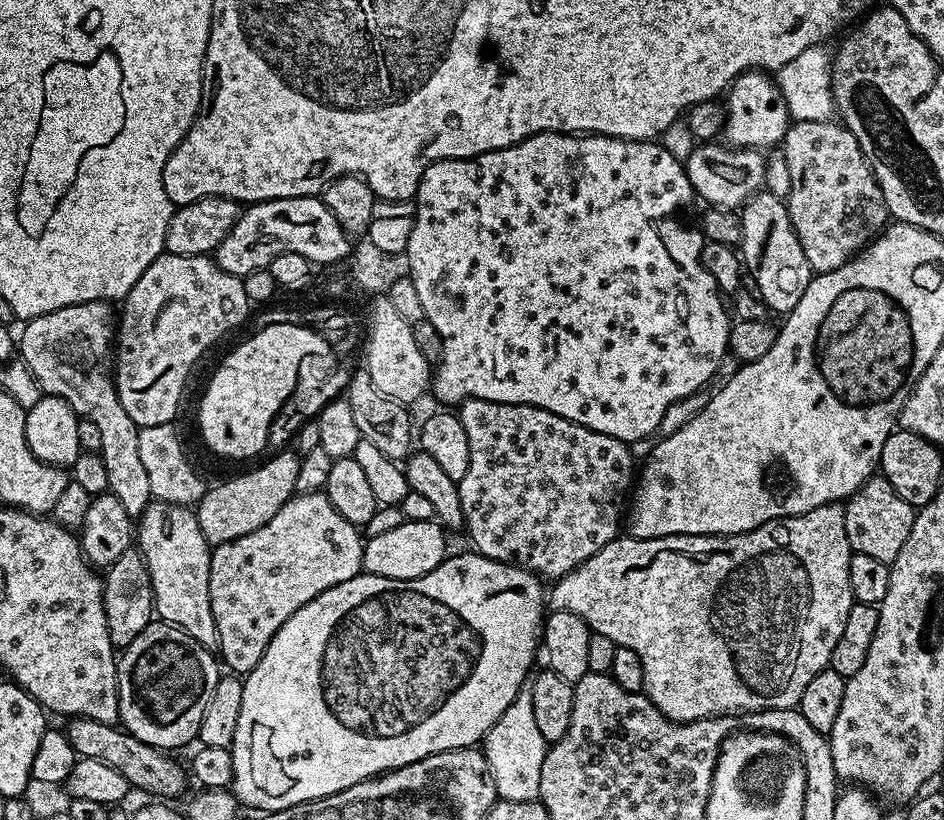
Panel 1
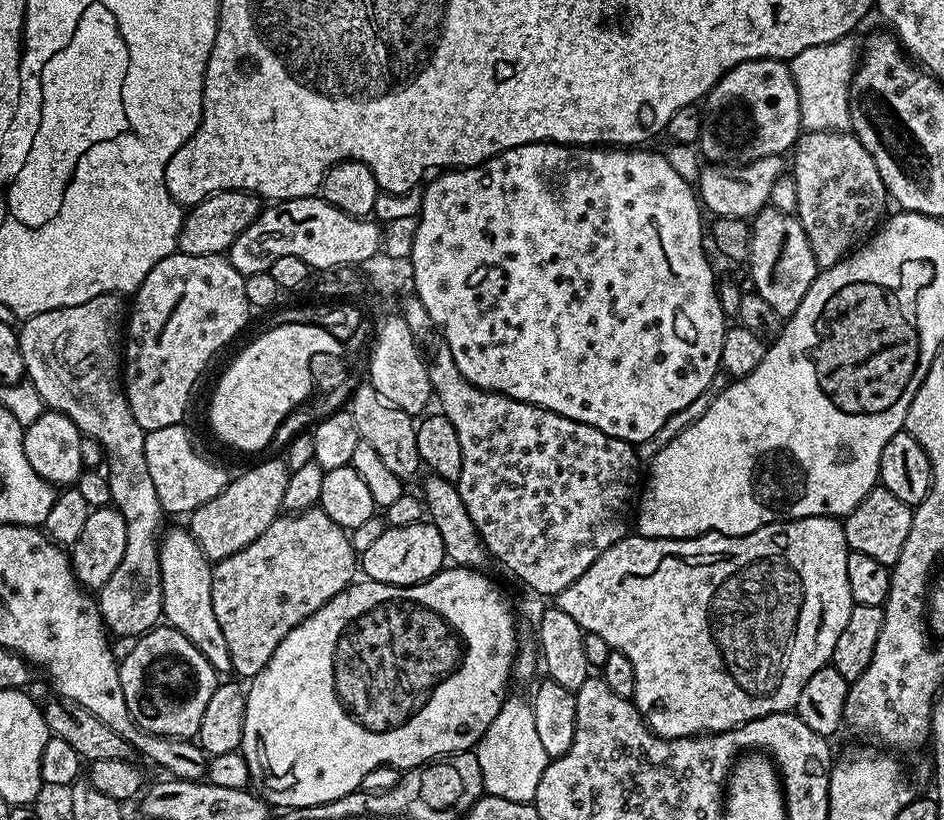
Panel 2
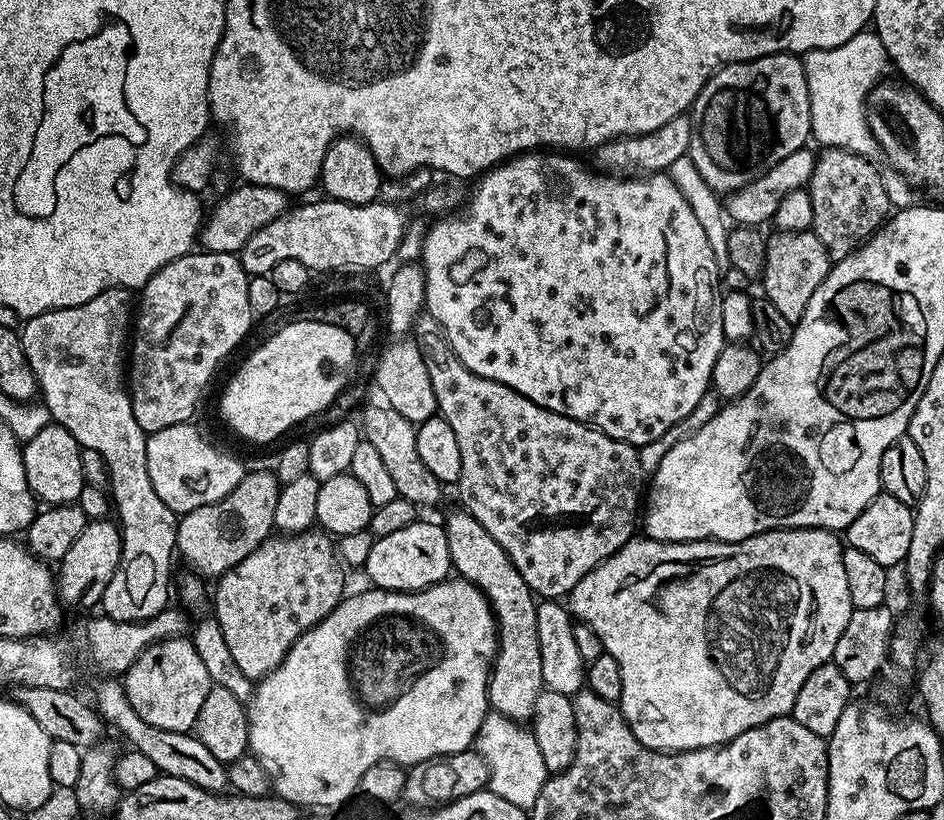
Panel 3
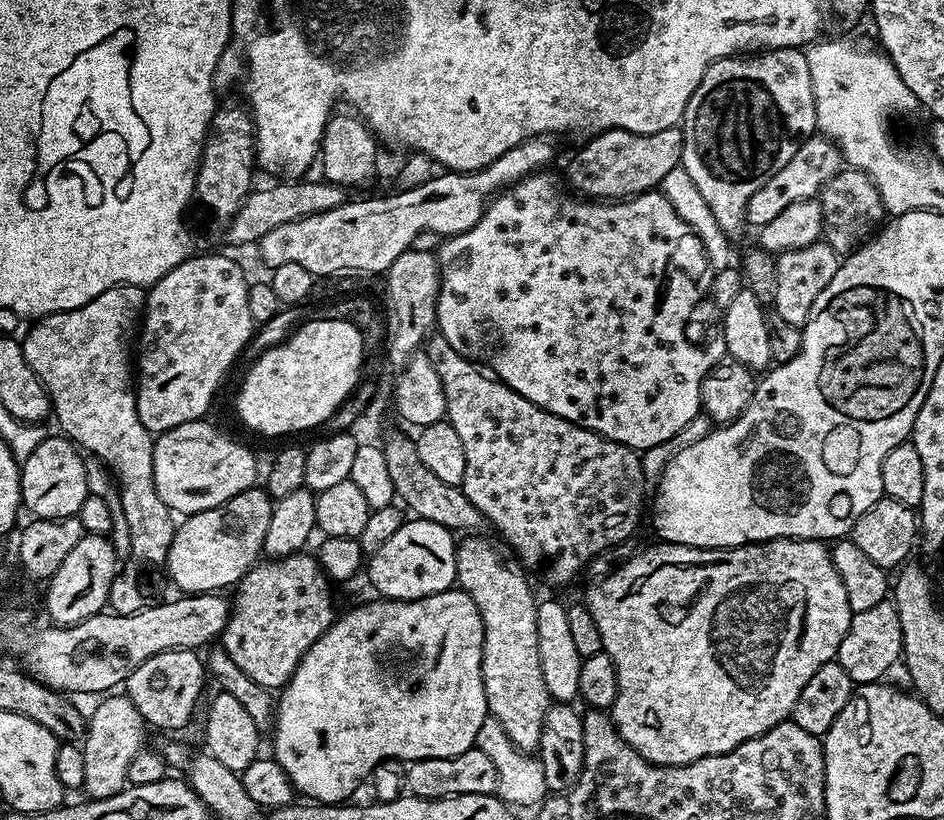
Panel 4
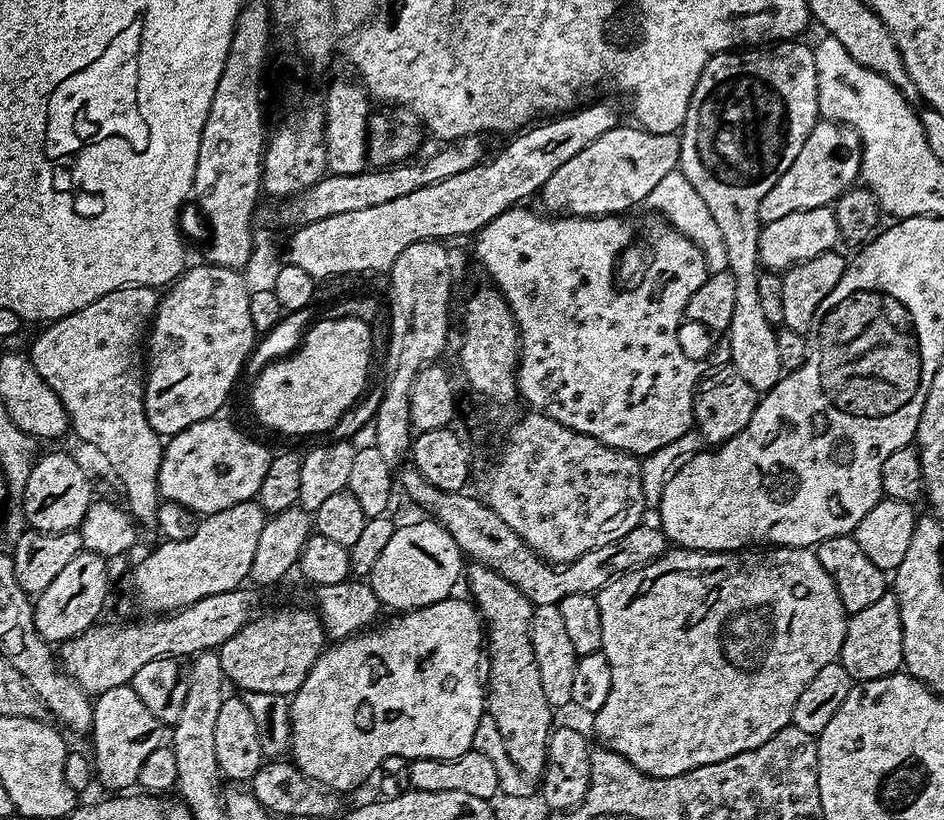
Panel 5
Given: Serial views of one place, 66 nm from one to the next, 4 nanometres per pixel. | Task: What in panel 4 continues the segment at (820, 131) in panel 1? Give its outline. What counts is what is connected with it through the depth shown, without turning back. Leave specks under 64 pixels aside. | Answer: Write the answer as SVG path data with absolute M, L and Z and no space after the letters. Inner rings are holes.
M845 167L830 182L824 184L818 197L824 219L823 243L829 244L835 252L855 252L885 223L884 203L878 194L878 186L860 168Z

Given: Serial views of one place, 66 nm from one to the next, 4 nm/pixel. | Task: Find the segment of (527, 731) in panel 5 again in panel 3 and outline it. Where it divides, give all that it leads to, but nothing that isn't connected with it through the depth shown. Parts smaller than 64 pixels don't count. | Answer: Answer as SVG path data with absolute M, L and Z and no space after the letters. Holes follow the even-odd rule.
M471 511L452 512L442 527L450 550L455 575L468 580L488 600L496 615L496 658L488 678L488 701L491 707L521 722L531 721L538 698L546 691L542 678L542 650L538 642L537 597L506 558L506 550L486 534L486 526L473 518Z

